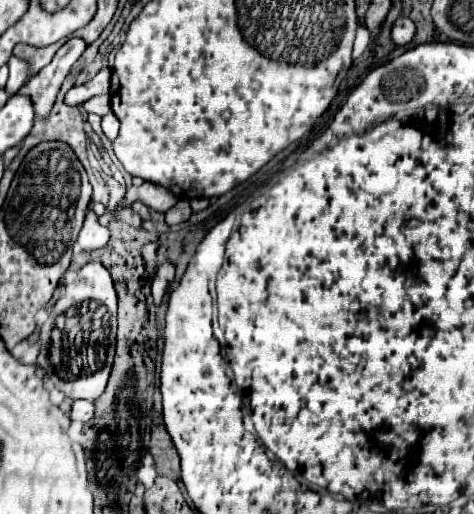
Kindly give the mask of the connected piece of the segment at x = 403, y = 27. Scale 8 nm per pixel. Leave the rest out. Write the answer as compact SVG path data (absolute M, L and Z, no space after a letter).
M398 17L396 21L394 21L394 27L392 27L392 41L396 43L396 45L406 45L406 43L410 43L412 41L412 37L414 37L414 33L416 33L416 27L414 27L414 23L408 19L408 17Z

